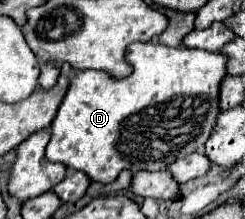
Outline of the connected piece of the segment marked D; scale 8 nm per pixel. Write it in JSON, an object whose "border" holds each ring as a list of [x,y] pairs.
{"border":[[[133,42],[125,58],[133,64],[133,72],[127,78],[113,78],[99,70],[83,70],[71,78],[67,96],[51,124],[51,140],[45,150],[49,162],[83,170],[91,180],[109,184],[123,170],[165,170],[177,158],[199,150],[203,152],[203,144],[221,114],[219,88],[227,76],[227,58],[223,52],[203,52],[183,46],[171,48],[159,42]]]}

